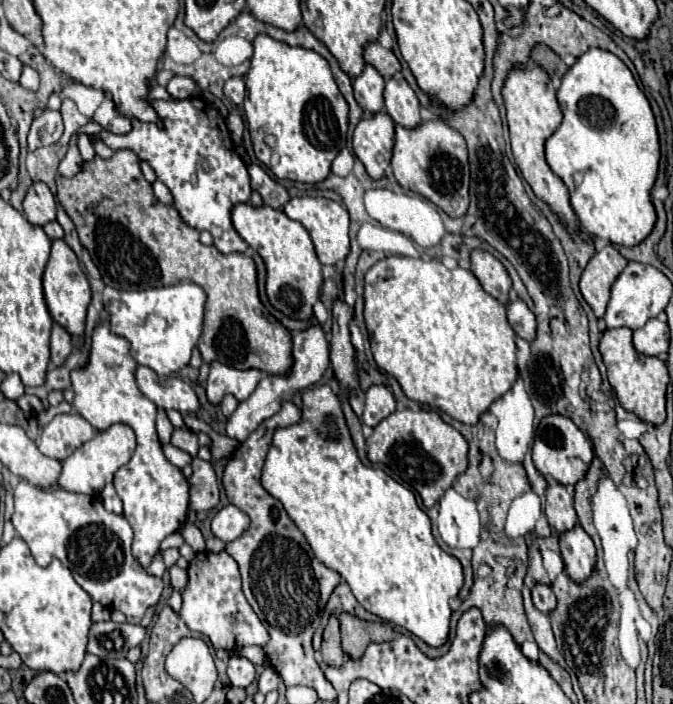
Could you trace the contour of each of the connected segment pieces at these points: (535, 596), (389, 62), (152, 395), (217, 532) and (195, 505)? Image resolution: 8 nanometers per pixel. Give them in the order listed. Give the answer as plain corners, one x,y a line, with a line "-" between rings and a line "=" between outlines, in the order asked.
536,583
536,585
532,587
532,601
534,601
536,609
540,609
540,611
546,613
546,615
556,607
556,597
554,597
550,585
=
372,41
364,47
364,61
370,63
372,67
378,69
378,73
384,77
384,79
390,79
394,77
402,67
400,67
400,61
396,59
396,55
390,51
390,49
384,49
380,45
380,41
=
140,365
136,369
136,381
140,391
162,409
176,409
182,415
200,409
194,389
178,377
158,377
152,369
=
226,505
222,507
214,519
212,519
212,535
222,539
224,543
230,543
238,539
250,525
250,519
244,511
236,509
236,505
=
194,457
192,461
192,479
190,479
190,509
192,511
206,511
218,505
218,485
214,469
208,461

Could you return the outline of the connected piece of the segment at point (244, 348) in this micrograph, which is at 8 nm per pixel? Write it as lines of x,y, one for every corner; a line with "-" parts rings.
114,151
114,155
110,157
110,161
108,161
108,159
100,159
100,157
96,155
92,161
84,161
84,163
82,163
80,173
76,173
74,177
62,177
62,175
58,175
56,183
58,183
58,201
60,201
60,205
64,207
64,211
68,213
68,217
72,219
72,223
76,225
76,231
78,231
78,235
80,235
80,243
82,243
82,247
88,249
88,253
90,253
94,265
98,267
98,271
100,271
100,275
102,275
102,281
104,281
106,285
110,285
110,287
114,287
114,289
124,289
124,291
128,291
128,289
148,289
148,287
174,285
174,283
178,283
178,281
194,281
196,285
200,285
200,287
206,291
204,329
202,329
202,335
200,335
200,341
198,341
198,349
200,349
202,359
204,359
206,363
220,361
220,363
232,365
232,367
236,367
236,369
256,367
256,369
262,369
262,371
266,371
266,373
288,373
288,369
292,367
292,335
290,335
290,331
288,331
282,323
278,323
278,321
266,311
266,307
262,305
262,301
260,301
260,297
258,297
256,265
254,265
254,261
252,261
248,255
244,255
244,253
230,253
230,255
224,255
224,253
220,253
214,245
210,245
210,247
208,247
208,245
202,245
200,239
198,239
198,237
200,237
198,231
192,229
192,227
188,227
186,223
182,223
178,211
176,211
172,205
164,205
164,203
160,203
160,201
154,197
152,185
144,179
142,171
138,169
138,157
136,157
136,153
132,153
132,151

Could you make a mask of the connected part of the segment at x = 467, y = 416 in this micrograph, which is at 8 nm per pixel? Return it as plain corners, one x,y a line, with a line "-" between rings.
384,257
366,273
364,299
364,321
374,361
400,383
408,399
440,409
466,425
474,425
514,385
518,377
516,343
514,331
506,321
506,307
488,295
468,269
448,269
440,259
428,257

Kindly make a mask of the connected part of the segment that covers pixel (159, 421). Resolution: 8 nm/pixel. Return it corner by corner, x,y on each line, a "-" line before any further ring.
158,409
156,419
156,429
158,437
160,437
160,441
162,441
162,445
170,443
170,435
172,435
174,427
170,425
170,421
168,421
168,417
166,417
166,413
164,413
162,409

